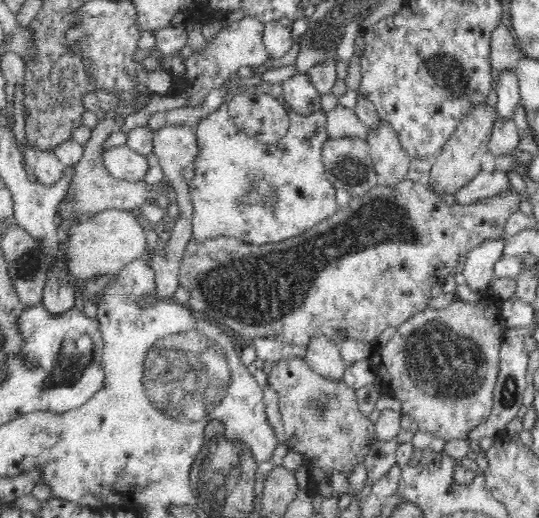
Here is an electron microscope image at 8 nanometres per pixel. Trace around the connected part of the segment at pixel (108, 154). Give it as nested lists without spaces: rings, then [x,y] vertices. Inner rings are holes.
[[[126,143],[103,150],[103,165],[114,177],[131,182],[139,182],[146,177],[148,160],[136,153]]]

